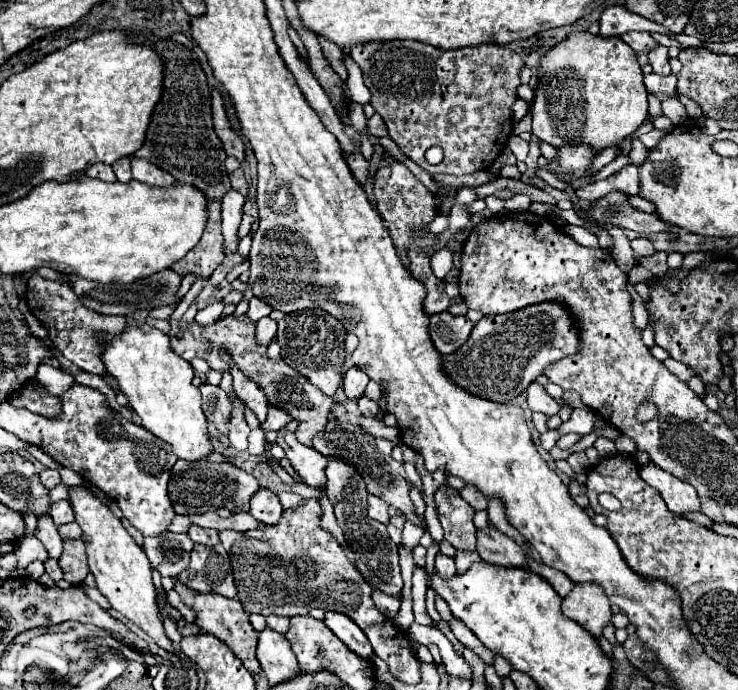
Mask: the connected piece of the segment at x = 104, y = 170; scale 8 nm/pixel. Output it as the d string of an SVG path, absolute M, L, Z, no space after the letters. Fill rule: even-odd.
M102 162L88 166L88 168L86 168L86 174L88 174L88 176L92 176L92 178L106 180L106 182L114 182L114 180L116 180L116 176L114 176L114 172L112 172L112 166L102 164Z

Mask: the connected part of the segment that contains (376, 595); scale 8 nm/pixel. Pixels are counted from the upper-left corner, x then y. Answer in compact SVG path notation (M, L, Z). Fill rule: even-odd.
M372 588L372 600L374 600L374 606L376 610L380 610L384 616L390 616L390 618L396 618L398 612L400 612L400 600L396 596L390 596L378 588Z

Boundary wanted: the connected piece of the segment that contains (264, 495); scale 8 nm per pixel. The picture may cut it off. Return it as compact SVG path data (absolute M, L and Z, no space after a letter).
M260 488L250 500L250 514L264 524L276 524L282 516L282 504L272 490Z

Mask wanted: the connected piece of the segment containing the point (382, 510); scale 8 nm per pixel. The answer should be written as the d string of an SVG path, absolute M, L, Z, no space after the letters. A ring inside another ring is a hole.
M368 496L368 516L370 518L374 518L374 520L378 520L378 522L382 522L382 524L386 524L388 522L388 504L386 502L382 502L378 496Z

